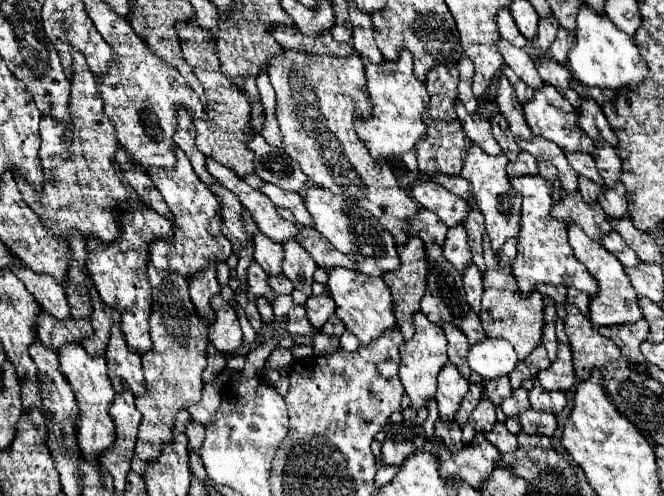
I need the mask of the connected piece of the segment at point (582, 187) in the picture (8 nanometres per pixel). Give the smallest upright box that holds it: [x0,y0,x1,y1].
[578,177,602,203]

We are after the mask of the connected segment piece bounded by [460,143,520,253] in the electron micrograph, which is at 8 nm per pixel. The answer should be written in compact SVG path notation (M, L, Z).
M472 143L466 151L466 159L464 159L462 173L460 173L464 179L468 179L472 183L472 193L486 219L486 233L490 237L494 253L498 253L498 249L502 249L506 239L518 237L518 233L520 233L520 195L512 189L512 185L508 181L506 163L508 163L508 157L504 153L500 153L500 157L490 157L490 155L482 153L482 149L478 149L478 145Z

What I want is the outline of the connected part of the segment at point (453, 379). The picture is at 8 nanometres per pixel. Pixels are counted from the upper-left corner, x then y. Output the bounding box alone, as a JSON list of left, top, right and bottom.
[436,361,470,421]

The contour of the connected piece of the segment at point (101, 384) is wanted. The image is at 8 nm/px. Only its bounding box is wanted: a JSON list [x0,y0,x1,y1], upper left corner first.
[58,343,116,461]

